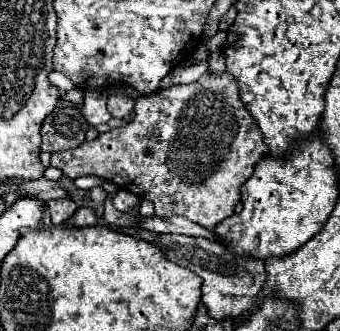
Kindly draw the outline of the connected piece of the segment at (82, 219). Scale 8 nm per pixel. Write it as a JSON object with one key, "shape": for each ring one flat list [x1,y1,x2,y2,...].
{"shape":[[78,208,66,224,70,224,70,226,92,226,92,224,96,224,96,212,92,208]]}

